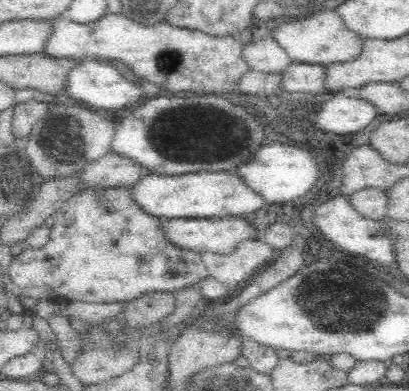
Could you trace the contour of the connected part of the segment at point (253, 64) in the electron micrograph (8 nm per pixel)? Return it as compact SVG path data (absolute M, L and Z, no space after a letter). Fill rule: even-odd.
M259 34L252 41L242 44L241 56L251 70L267 74L279 73L292 62L267 34Z

